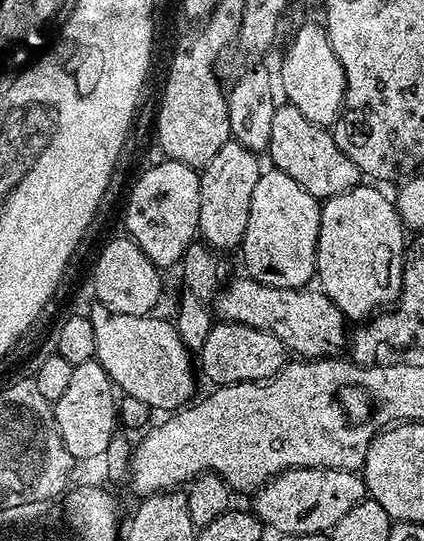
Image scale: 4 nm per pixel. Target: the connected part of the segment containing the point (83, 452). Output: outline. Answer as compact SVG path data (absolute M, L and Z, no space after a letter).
M93 360L72 367L70 384L55 402L54 413L62 444L66 444L72 459L96 459L106 452L118 430L118 398L100 362Z

